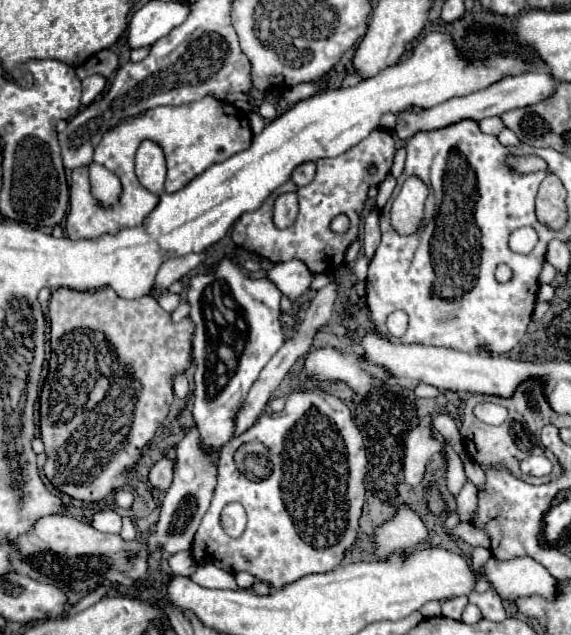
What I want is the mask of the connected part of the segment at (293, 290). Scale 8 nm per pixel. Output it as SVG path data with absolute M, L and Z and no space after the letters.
M289 260L289 262L275 264L273 270L267 272L267 278L277 284L283 296L297 298L309 288L313 274L301 260Z

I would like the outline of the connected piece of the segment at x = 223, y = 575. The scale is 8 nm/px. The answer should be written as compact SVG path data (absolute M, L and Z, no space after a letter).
M203 564L197 566L195 574L191 576L193 582L197 582L199 586L209 589L238 589L235 575L217 568L215 564Z

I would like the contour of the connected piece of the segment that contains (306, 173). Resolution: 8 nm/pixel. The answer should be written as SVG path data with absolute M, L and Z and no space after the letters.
M305 162L305 164L301 164L301 166L297 166L295 170L293 170L293 182L295 182L295 186L307 186L311 180L315 178L315 164L313 162Z

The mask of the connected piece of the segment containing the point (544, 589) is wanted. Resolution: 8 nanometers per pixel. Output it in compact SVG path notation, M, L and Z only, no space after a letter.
M489 558L485 564L485 578L505 600L515 602L519 596L539 594L547 600L555 596L555 578L531 558L513 558L501 562Z

